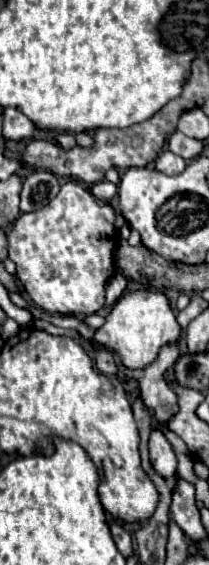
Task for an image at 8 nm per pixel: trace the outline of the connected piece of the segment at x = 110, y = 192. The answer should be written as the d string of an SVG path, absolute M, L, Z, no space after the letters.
M98 181L94 187L92 187L92 193L100 199L100 201L112 201L116 197L116 191L118 187L110 181Z

